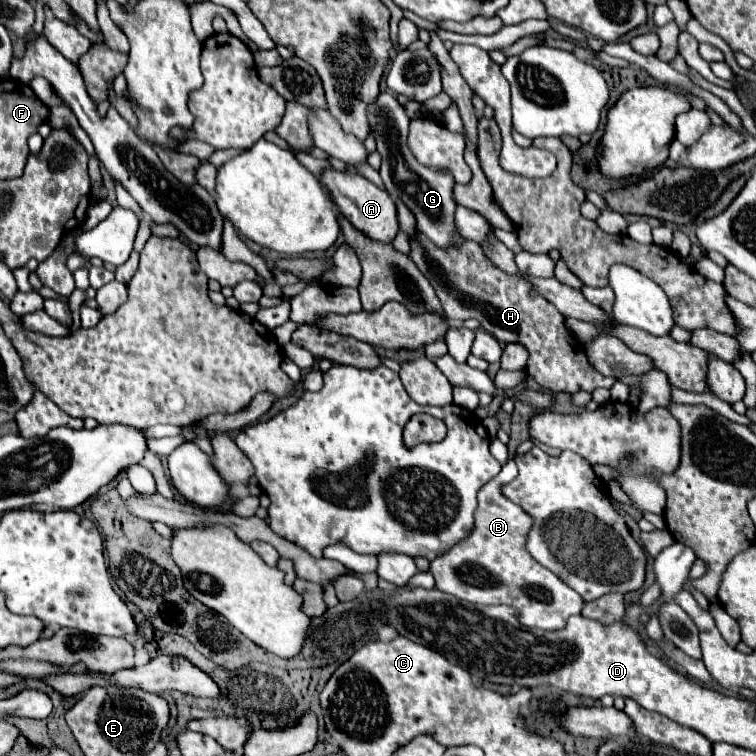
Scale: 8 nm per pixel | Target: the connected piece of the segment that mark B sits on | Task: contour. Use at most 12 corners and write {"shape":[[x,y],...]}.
{"shape":[[479,490],[475,528],[429,570],[437,588],[563,630],[585,602],[525,550],[533,520]]}

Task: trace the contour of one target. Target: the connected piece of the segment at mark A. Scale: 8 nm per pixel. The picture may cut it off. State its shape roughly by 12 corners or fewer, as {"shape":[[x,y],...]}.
{"shape":[[327,170],[321,184],[365,236],[393,242],[397,206],[357,172]]}

